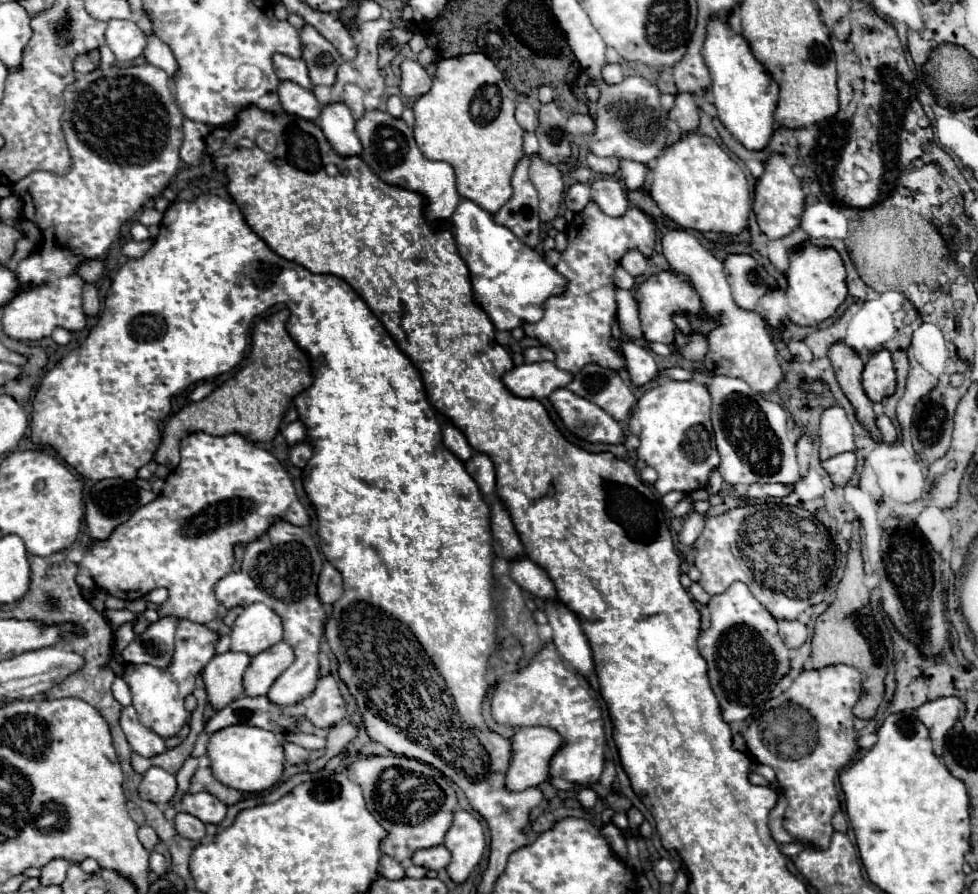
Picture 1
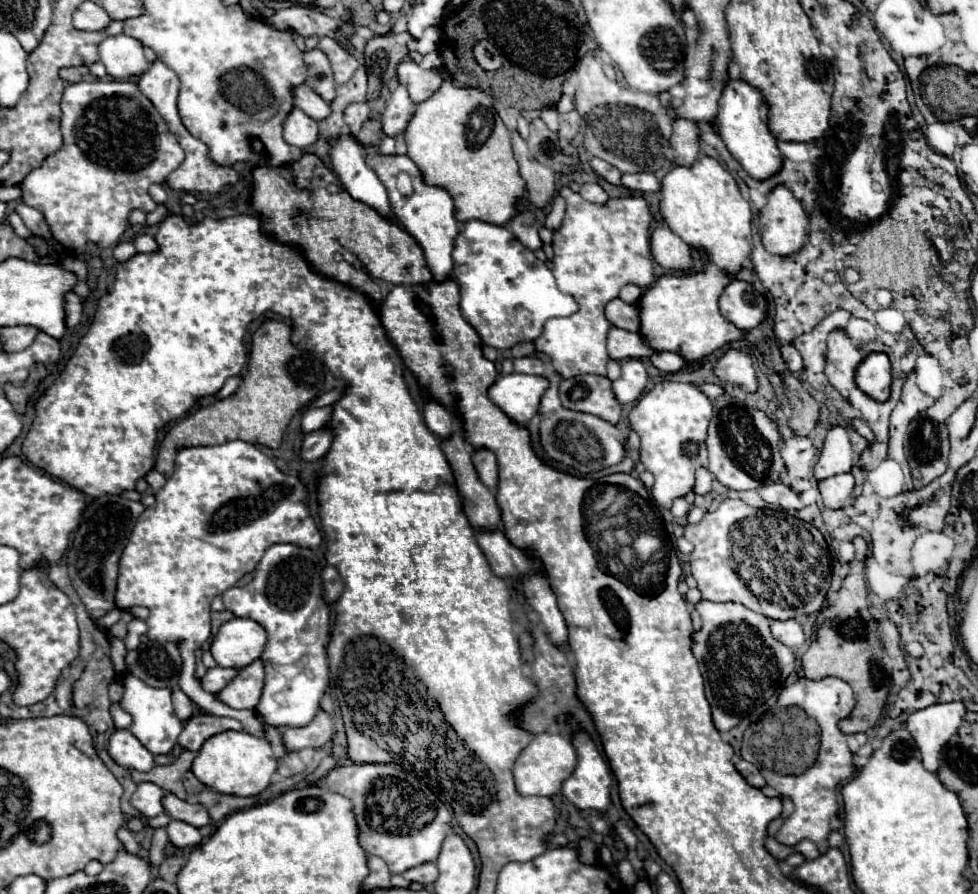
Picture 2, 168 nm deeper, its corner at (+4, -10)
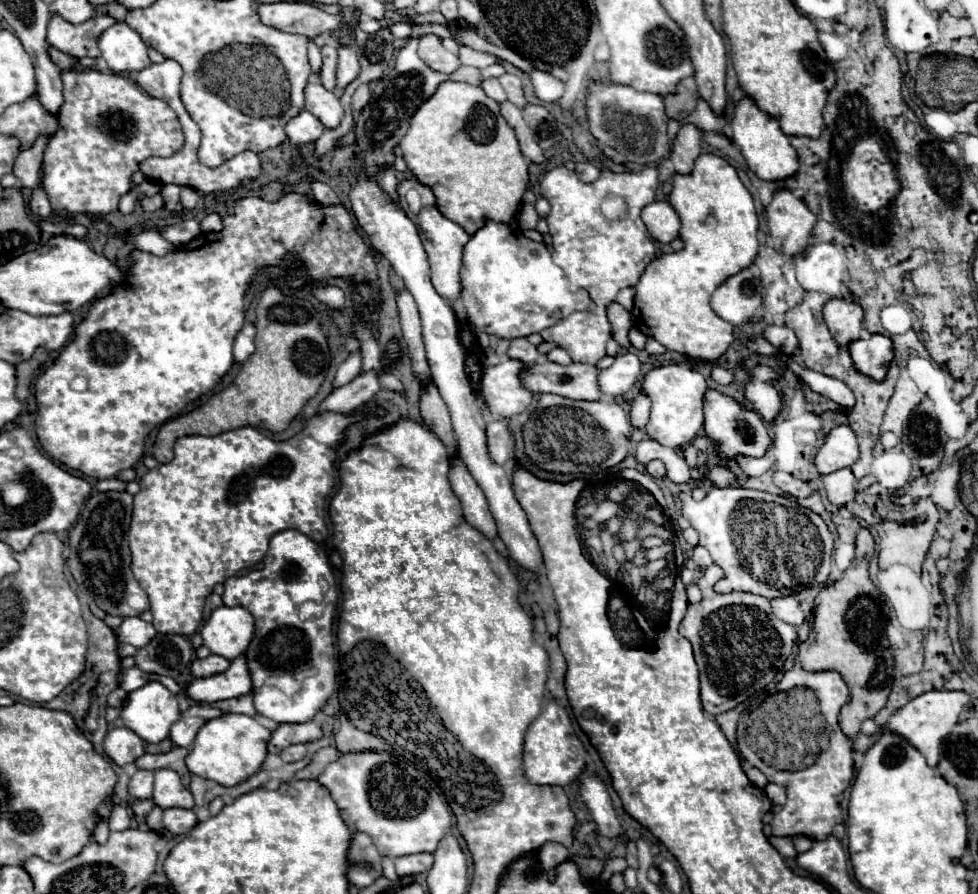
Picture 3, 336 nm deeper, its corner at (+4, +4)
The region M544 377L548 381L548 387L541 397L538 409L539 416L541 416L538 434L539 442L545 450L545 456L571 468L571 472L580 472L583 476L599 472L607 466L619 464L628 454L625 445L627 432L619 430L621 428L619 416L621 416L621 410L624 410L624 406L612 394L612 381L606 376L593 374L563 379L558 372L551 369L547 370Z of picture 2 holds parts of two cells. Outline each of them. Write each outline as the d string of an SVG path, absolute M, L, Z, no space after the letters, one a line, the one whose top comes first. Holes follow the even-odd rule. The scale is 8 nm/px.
M551 369L547 370L544 377L548 381L548 387L541 397L538 409L541 416L538 434L545 456L583 476L619 464L628 454L625 445L627 432L621 432L621 426L609 423L599 416L565 408L558 395L558 388L564 379Z
M593 374L564 379L558 388L560 402L569 410L599 416L619 425L624 406L612 394L611 383L606 376Z

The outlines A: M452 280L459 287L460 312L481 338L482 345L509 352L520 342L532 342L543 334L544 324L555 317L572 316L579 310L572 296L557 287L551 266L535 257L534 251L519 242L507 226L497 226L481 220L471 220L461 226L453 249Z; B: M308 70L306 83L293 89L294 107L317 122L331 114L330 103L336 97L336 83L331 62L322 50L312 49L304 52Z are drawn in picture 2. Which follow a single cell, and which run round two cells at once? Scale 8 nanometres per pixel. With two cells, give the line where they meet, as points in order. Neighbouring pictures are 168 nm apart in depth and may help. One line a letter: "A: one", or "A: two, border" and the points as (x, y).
A: one
B: two, border (306, 82), (317, 93), (329, 103)

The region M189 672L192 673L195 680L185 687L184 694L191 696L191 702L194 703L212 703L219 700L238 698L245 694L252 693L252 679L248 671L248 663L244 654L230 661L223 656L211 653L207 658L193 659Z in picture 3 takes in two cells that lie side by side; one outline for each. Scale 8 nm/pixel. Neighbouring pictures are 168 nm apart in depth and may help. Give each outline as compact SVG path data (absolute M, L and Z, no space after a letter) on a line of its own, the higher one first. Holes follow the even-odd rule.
M211 653L207 658L193 659L189 672L195 679L206 678L226 672L229 668L230 660Z
M244 654L230 661L229 668L222 674L195 679L185 687L184 694L191 696L194 703L212 703L219 700L238 698L252 693L252 679Z

